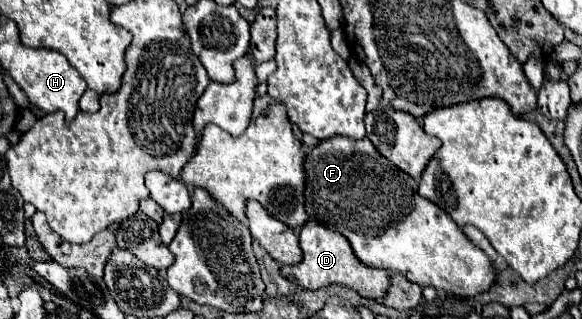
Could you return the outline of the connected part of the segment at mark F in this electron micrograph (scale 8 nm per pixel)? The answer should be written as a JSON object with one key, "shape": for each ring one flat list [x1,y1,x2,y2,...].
{"shape":[[332,136,332,140,322,140,314,146,304,160,306,172,306,214,310,220,340,232,352,246,356,258,372,268,382,268,388,272,398,272,418,286,434,286,436,290,446,290,448,294,470,298,490,288,494,282,494,266,488,256,476,248,464,232,450,220,450,216,432,204,430,200,418,196,418,184,412,176,404,174,390,160,386,160,374,144,364,140,348,140,346,136]]}

